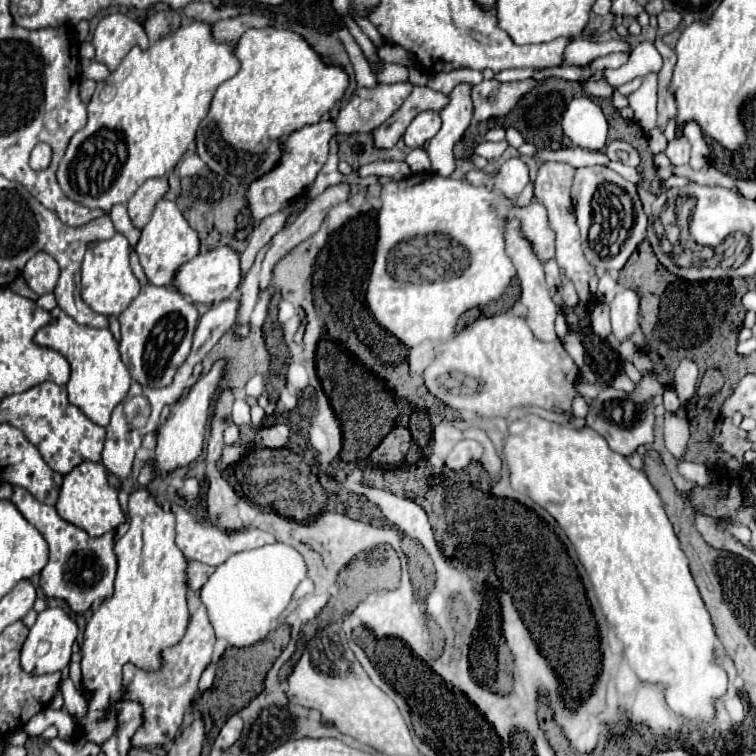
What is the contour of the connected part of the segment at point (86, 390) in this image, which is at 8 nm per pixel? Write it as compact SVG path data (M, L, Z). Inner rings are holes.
M54 308L50 314L52 314L50 326L40 328L40 332L36 334L34 340L40 346L60 352L70 362L72 376L66 384L70 404L80 408L94 424L108 426L112 410L116 408L116 404L120 404L124 400L124 396L128 394L128 388L132 384L132 378L120 360L118 342L112 338L112 332L108 328L96 330L96 328L76 324L60 308Z

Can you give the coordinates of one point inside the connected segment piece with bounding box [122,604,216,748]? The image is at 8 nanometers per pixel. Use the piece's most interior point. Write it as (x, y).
(165, 694)

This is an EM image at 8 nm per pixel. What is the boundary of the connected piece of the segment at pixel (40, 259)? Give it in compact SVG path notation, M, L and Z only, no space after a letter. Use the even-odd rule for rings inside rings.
M38 252L36 256L32 256L24 270L22 270L22 276L26 280L26 284L38 294L50 294L58 282L58 276L60 276L60 268L56 264L56 260L46 254L46 252Z

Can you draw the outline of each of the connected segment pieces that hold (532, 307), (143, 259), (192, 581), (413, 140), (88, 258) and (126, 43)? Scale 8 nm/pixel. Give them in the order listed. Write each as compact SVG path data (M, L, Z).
M510 220L506 224L506 252L512 258L512 262L516 266L516 272L518 272L518 280L522 284L522 298L520 298L520 302L528 308L526 320L528 320L530 330L534 332L534 336L538 340L542 340L542 342L554 342L558 338L556 332L554 332L554 322L556 322L556 316L558 316L560 310L556 308L556 304L552 302L552 298L548 294L542 262L536 258L536 254L534 254L532 246L528 244L528 240L524 240L520 236L520 222L518 220Z
M160 200L156 204L156 210L154 210L150 222L142 228L140 242L136 244L134 250L140 256L140 264L148 276L148 282L154 286L170 288L174 284L178 268L182 264L186 264L188 260L192 260L198 254L198 248L200 248L198 232L194 228L190 228L190 224L186 222L186 218L178 210L178 206L170 200Z
M192 560L190 566L188 566L188 586L190 586L190 590L200 590L202 584L206 584L206 580L212 576L214 570L216 570L214 566Z
M420 112L404 134L404 142L410 148L424 146L440 130L440 112Z
M114 234L110 240L102 240L86 252L82 262L82 300L94 312L102 316L118 316L128 308L130 300L138 296L140 284L138 278L132 274L132 268L128 264L128 254L130 246L126 236L122 234Z
M124 14L104 16L94 30L92 44L96 48L94 60L106 64L108 70L114 70L134 46L150 46L144 28Z

